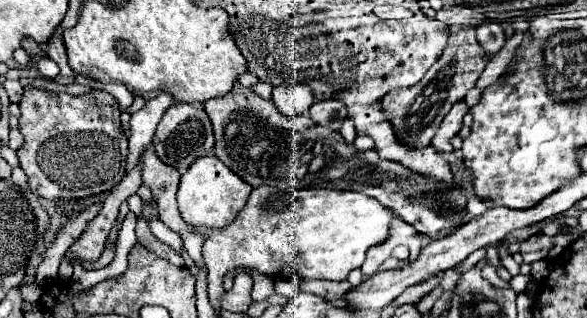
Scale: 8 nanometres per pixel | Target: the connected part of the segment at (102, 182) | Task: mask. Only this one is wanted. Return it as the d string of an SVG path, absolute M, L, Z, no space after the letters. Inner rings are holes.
M25 87L19 107L19 125L25 145L17 155L35 195L45 199L85 199L111 191L123 179L127 137L121 129L117 101L109 93L91 91L71 97L67 93ZM33 105L37 111L33 111Z

